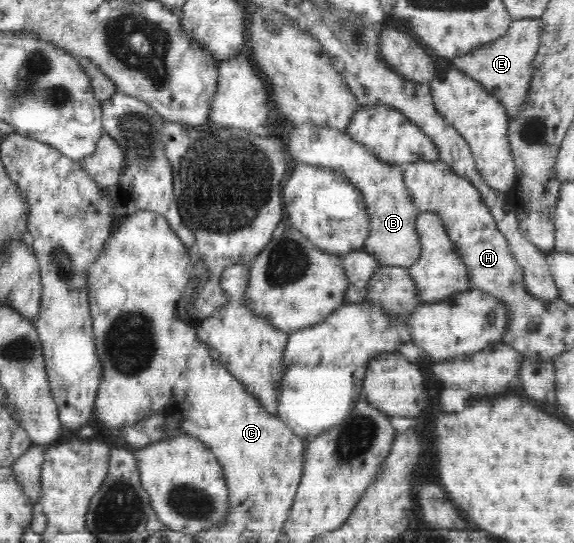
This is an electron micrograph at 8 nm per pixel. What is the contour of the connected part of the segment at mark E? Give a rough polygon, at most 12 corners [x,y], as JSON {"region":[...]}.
{"region":[[541,18],[513,20],[500,39],[452,58],[522,111],[541,45]]}

